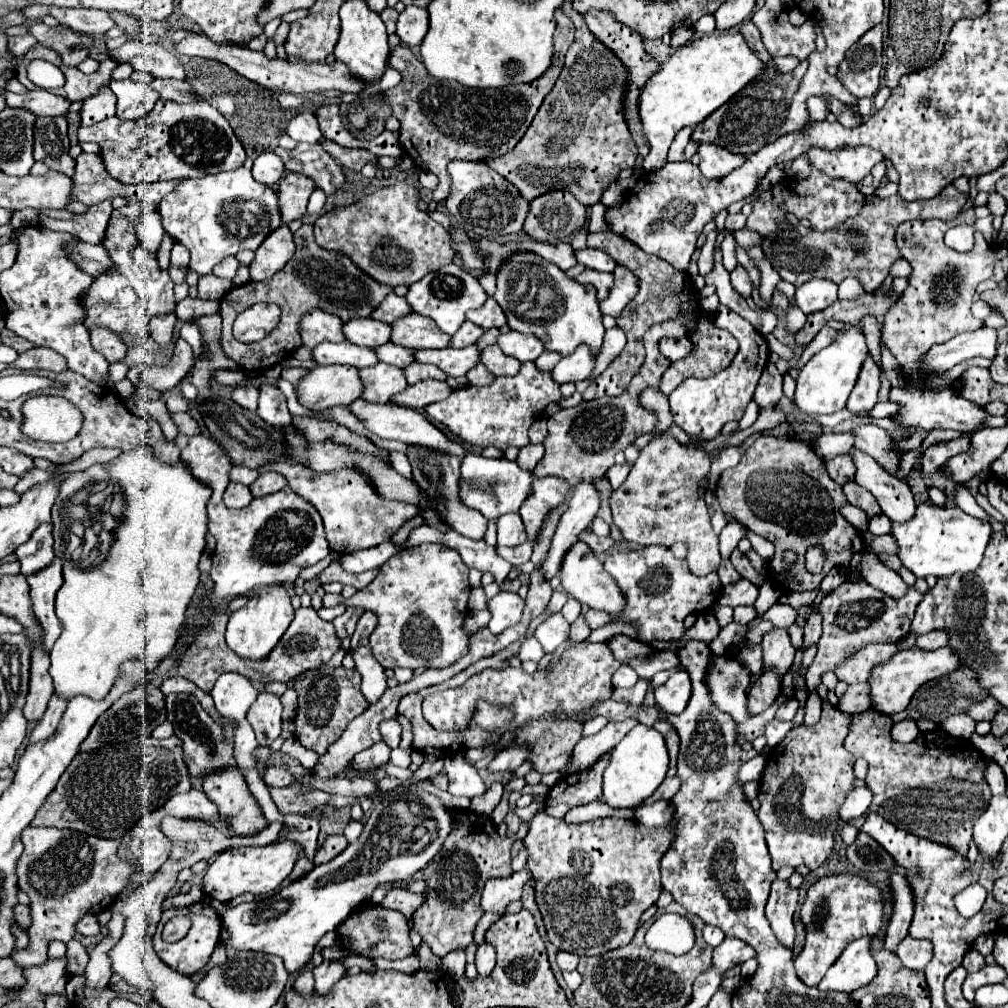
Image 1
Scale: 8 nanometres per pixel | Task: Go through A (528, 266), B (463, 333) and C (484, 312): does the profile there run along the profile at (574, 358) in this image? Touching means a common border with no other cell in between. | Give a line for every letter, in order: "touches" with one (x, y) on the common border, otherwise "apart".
A: touches (582, 345)
B: apart
C: apart

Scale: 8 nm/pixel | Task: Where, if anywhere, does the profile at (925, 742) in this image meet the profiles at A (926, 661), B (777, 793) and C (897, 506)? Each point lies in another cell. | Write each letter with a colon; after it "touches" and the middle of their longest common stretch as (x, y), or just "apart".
A: touches (879, 712)
B: touches (845, 737)
C: apart

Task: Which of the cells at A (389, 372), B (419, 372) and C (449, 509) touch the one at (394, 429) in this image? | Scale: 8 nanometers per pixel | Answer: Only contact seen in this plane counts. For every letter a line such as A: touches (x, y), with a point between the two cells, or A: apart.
A: touches (374, 401)
B: apart
C: touches (434, 449)

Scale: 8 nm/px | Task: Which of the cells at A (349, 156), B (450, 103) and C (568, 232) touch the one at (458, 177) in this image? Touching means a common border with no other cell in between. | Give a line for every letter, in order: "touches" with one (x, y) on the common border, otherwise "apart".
A: apart
B: touches (449, 173)
C: touches (525, 217)

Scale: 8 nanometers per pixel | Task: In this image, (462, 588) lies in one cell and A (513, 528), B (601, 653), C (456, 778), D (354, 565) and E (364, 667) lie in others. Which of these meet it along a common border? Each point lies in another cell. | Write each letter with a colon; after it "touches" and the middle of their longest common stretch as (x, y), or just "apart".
A: apart
B: apart
C: apart
D: touches (389, 558)
E: touches (375, 657)

